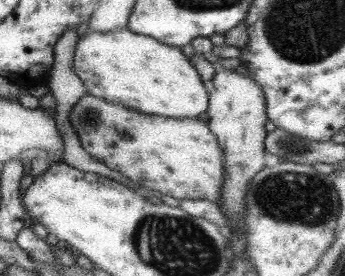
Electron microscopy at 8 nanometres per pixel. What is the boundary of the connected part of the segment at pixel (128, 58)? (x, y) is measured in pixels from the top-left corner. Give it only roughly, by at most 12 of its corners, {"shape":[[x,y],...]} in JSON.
{"shape":[[127,27],[87,30],[73,71],[88,94],[199,119],[201,75],[180,47]]}

